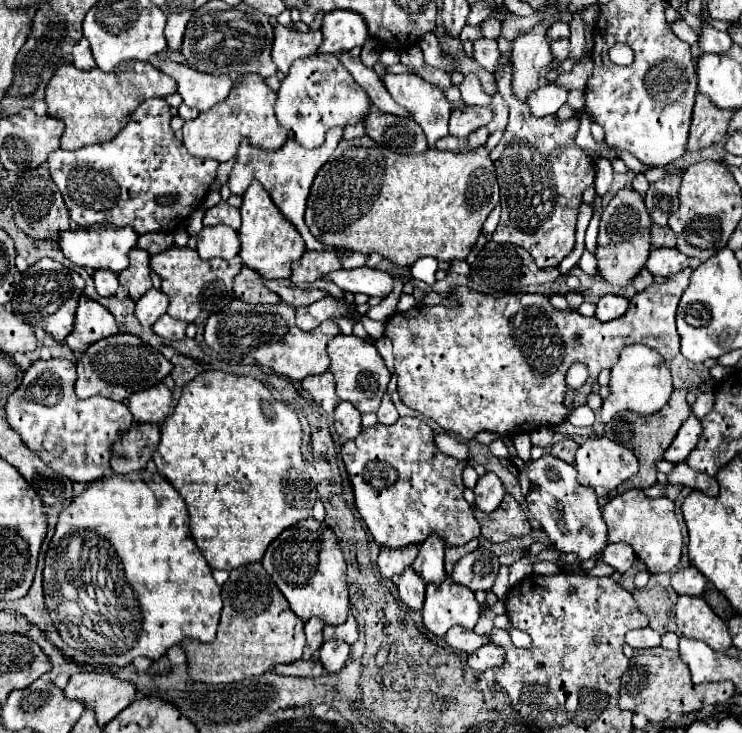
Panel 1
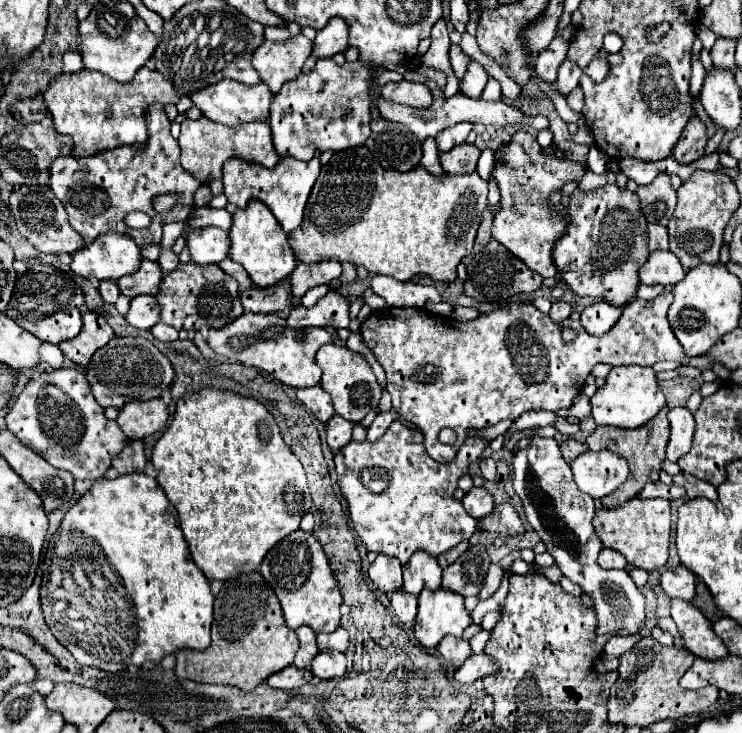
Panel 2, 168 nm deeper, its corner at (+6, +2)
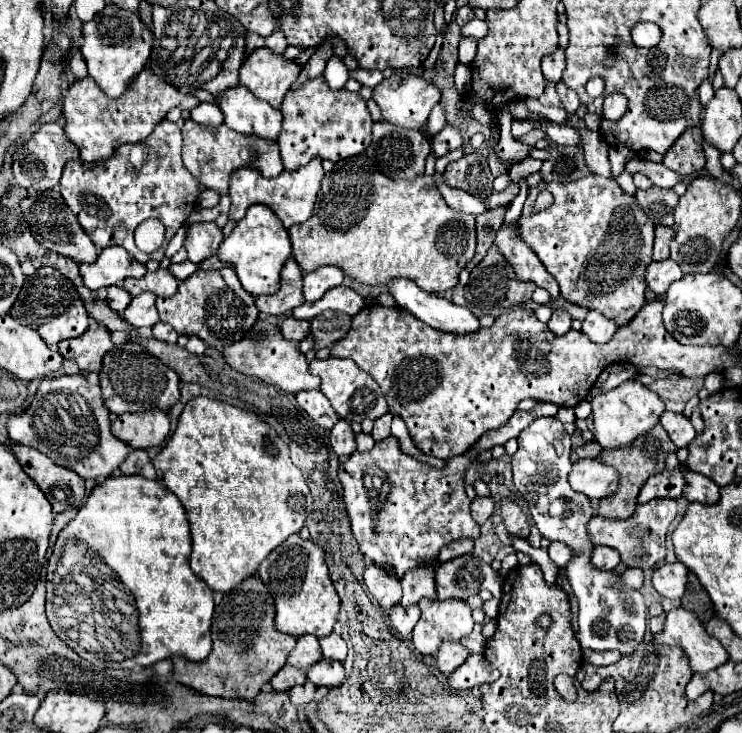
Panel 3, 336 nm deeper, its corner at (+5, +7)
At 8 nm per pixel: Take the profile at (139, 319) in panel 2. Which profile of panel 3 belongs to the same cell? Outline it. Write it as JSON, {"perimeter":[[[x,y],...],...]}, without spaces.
{"perimeter":[[[143,293],[141,297],[133,297],[131,305],[125,309],[125,321],[139,329],[149,329],[159,321],[159,313],[155,307],[157,295]]]}

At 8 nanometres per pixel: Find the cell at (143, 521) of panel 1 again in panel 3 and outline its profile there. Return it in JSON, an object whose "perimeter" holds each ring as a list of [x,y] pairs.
{"perimeter":[[[141,475],[137,477],[107,477],[103,483],[95,485],[91,495],[87,497],[85,505],[79,509],[77,517],[59,533],[59,539],[53,547],[53,553],[49,557],[47,565],[47,619],[53,627],[53,631],[85,661],[97,665],[97,667],[109,667],[117,669],[117,665],[131,669],[131,667],[149,667],[161,659],[169,659],[173,655],[181,655],[189,661],[203,661],[211,653],[211,617],[213,617],[213,593],[211,589],[195,577],[195,573],[189,567],[189,555],[191,555],[191,529],[187,521],[185,507],[181,501],[165,489],[159,481],[149,481]]]}

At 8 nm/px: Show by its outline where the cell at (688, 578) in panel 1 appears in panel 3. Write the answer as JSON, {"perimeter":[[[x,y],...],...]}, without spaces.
{"perimeter":[[[665,563],[653,571],[651,583],[655,591],[669,599],[681,599],[687,583],[687,567],[683,563]]]}

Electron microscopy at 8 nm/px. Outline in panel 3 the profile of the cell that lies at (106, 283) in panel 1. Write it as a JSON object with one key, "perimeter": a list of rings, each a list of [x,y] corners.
{"perimeter":[[[109,287],[107,291],[109,291],[109,299],[107,299],[109,307],[113,311],[117,311],[117,313],[123,313],[129,307],[129,303],[131,303],[133,297],[123,287]]]}

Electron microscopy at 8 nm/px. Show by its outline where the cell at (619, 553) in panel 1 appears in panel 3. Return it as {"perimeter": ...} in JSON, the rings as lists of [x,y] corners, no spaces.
{"perimeter":[[[595,547],[591,553],[591,565],[603,571],[613,571],[617,565],[621,563],[621,559],[617,557],[615,549],[609,547]]]}

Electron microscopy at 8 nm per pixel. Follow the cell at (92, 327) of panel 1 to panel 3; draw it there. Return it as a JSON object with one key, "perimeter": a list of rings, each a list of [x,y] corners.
{"perimeter":[[[93,321],[91,327],[81,337],[75,337],[73,341],[61,341],[59,345],[59,353],[65,359],[75,361],[83,373],[89,371],[99,373],[103,355],[111,349],[113,349],[111,333],[97,321]]]}

